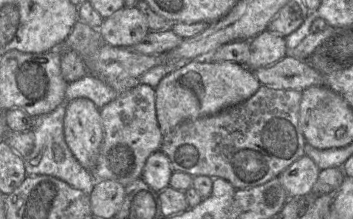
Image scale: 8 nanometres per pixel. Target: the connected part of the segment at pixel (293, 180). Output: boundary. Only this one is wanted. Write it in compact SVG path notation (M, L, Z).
M302 156L284 169L277 178L289 198L307 198L318 179L320 169L308 156Z

